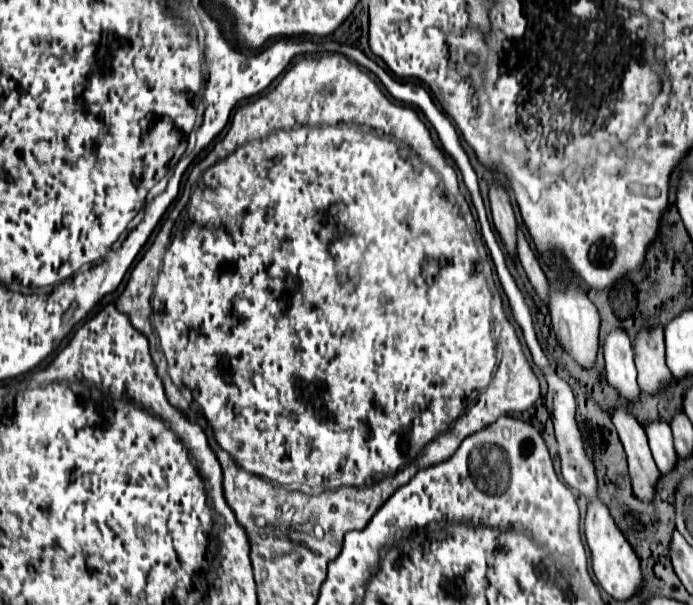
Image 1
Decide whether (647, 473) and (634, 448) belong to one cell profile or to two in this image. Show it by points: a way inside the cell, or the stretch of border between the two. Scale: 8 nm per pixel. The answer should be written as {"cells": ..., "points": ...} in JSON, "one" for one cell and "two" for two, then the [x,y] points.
{"cells":"one","points":[[646,462]]}

